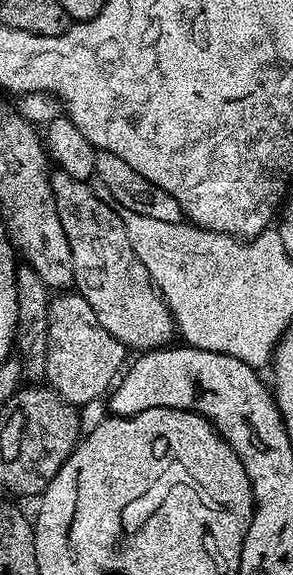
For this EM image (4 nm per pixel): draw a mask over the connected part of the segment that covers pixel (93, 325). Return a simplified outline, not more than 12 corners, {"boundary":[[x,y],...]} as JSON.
{"boundary":[[79,292],[52,297],[44,377],[62,400],[103,398],[125,368]]}

